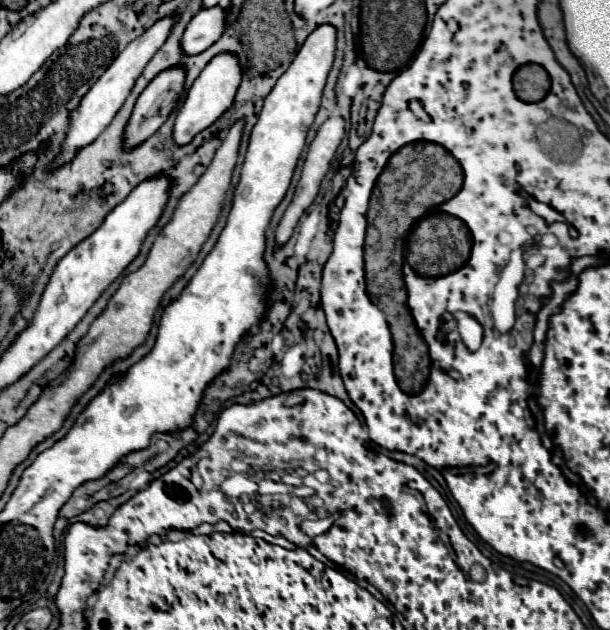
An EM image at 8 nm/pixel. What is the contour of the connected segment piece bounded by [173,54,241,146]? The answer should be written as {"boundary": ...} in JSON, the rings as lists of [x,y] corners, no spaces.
{"boundary":[[[221,54],[215,56],[199,74],[199,78],[193,82],[193,86],[189,88],[185,102],[181,104],[177,118],[175,118],[175,126],[173,126],[173,142],[177,146],[185,146],[189,144],[199,132],[203,132],[205,128],[209,128],[231,104],[235,98],[235,92],[239,88],[241,82],[241,66],[237,56],[229,56],[229,54]]]}

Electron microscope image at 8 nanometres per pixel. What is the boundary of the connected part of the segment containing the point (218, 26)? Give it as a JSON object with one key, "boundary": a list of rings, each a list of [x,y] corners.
{"boundary":[[[201,8],[183,32],[181,38],[183,52],[187,56],[195,56],[207,50],[213,42],[217,42],[217,38],[225,30],[225,18],[227,18],[227,10]]]}

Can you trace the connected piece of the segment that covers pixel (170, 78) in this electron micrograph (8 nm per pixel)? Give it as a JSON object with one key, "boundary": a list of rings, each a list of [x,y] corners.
{"boundary":[[[169,68],[169,72],[161,72],[157,78],[151,80],[151,84],[145,88],[145,92],[141,92],[141,96],[137,98],[133,114],[125,126],[123,146],[127,150],[141,146],[149,136],[153,136],[163,126],[163,122],[169,118],[169,114],[175,110],[177,102],[181,100],[183,86],[185,86],[185,70],[183,68]]]}

